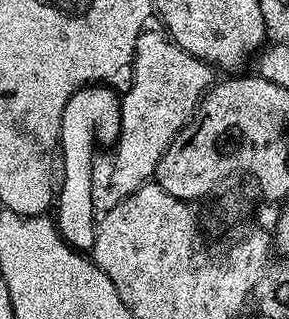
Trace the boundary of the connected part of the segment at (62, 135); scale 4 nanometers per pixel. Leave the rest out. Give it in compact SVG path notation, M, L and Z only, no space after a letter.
M86 85L70 96L65 104L62 115L62 125L59 128L60 168L64 170L60 194L56 196L55 224L62 239L77 251L86 252L93 249L95 230L97 228L96 215L94 216L94 196L92 194L92 174L94 172L94 138L97 136L104 142L113 143L121 132L122 116L121 101L116 92L105 85Z

